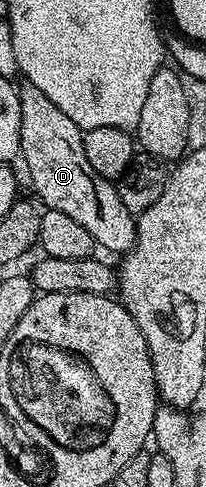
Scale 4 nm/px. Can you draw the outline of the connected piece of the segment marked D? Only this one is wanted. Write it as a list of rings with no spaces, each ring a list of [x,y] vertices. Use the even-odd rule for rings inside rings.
[[[22,83],[17,86],[17,91],[20,99],[20,161],[26,164],[26,173],[38,192],[37,200],[46,209],[61,211],[76,219],[76,223],[92,235],[95,246],[102,248],[103,245],[108,252],[117,255],[126,254],[138,238],[135,214],[124,207],[117,184],[104,179],[104,175],[99,175],[92,163],[88,163],[84,155],[84,130],[72,123],[72,119],[68,119],[40,87]]]

